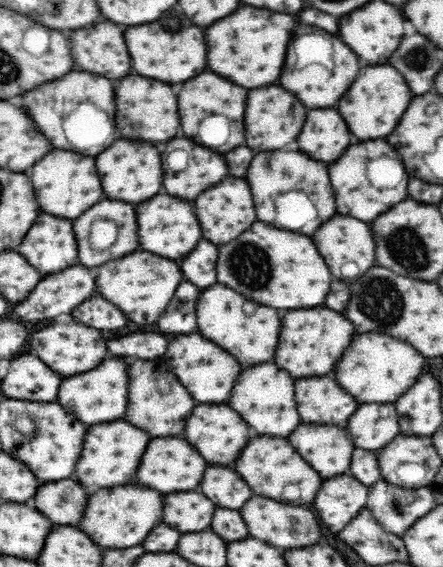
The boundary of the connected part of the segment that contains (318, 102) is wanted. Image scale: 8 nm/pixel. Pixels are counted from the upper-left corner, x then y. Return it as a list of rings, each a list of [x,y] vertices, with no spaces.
[[[332,36],[332,46],[334,46],[334,68],[332,70],[316,70],[312,68],[304,68],[304,70],[296,70],[296,54],[292,44],[288,46],[286,52],[286,62],[284,62],[284,70],[280,74],[280,86],[284,86],[288,92],[294,92],[294,96],[306,106],[306,108],[328,108],[334,106],[340,96],[350,88],[350,84],[356,80],[358,76],[358,56],[338,38]]]

